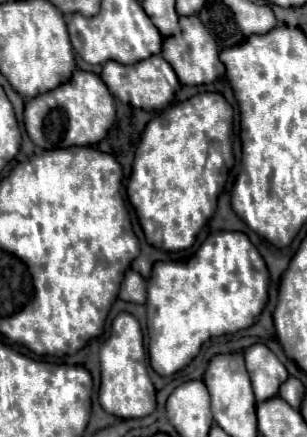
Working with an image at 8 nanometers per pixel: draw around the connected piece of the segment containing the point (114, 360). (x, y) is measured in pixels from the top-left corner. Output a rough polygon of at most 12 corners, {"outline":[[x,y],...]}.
{"outline":[[131,314],[101,344],[101,408],[125,420],[155,410],[143,332]]}

